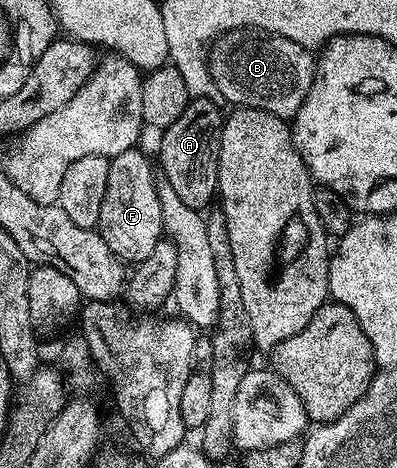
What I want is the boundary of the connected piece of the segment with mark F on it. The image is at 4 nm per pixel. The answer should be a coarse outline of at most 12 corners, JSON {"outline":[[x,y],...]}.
{"outline":[[133,147],[110,157],[97,231],[132,265],[165,236],[157,172]]}

